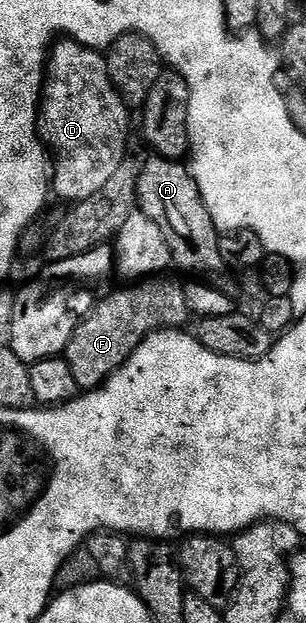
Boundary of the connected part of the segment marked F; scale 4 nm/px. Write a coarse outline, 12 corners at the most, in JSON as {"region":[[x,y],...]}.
{"region":[[150,276],[81,319],[63,357],[96,390],[156,330],[190,321],[184,285]]}

